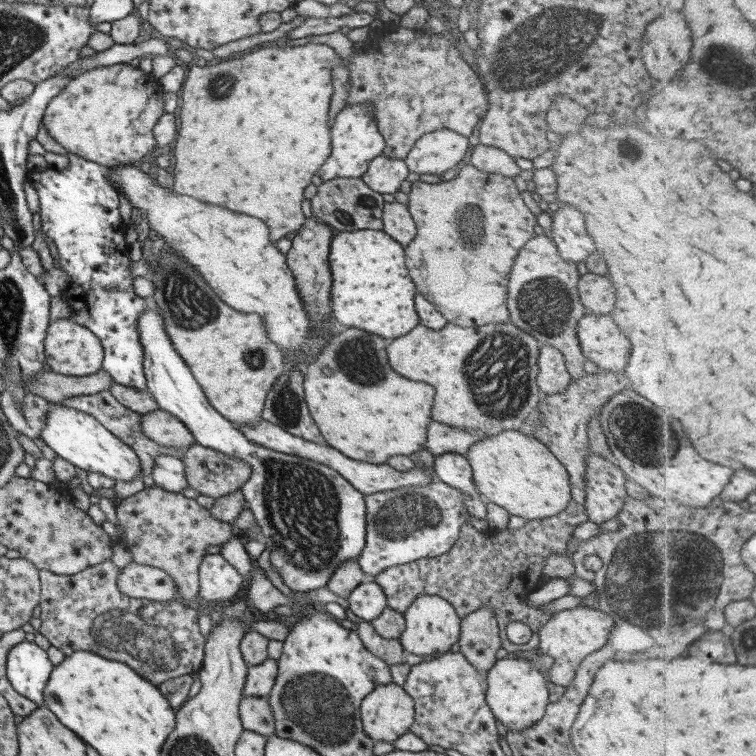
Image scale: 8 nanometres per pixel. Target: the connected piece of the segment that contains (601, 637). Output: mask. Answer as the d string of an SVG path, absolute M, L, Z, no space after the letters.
M577 606L549 614L545 624L537 628L536 649L538 653L553 658L553 663L546 670L549 683L566 688L574 677L577 665L584 657L599 650L605 644L611 628L613 628L611 617L597 609Z

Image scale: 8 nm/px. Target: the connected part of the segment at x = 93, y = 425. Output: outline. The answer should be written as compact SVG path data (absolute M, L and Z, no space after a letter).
M49 403L46 409L44 426L38 438L51 449L57 457L71 462L76 468L86 472L103 474L114 482L128 482L141 468L139 458L123 442L113 437L95 418L83 414L73 407L59 403Z

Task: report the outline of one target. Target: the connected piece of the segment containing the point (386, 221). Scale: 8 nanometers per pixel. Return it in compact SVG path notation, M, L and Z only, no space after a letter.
M384 202L381 220L382 231L403 247L415 237L416 228L405 204Z

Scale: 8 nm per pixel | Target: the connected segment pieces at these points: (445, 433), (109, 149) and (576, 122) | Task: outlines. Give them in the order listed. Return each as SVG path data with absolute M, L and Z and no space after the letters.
M431 421L426 429L422 449L434 457L446 453L464 456L471 446L483 438L485 436L482 431L463 431Z
M127 63L93 68L74 77L51 98L42 114L43 128L67 153L75 153L83 160L96 162L104 167L138 164L157 145L152 128L164 113L162 93L158 80Z
M554 95L553 105L545 113L548 130L558 135L577 133L581 129L582 119L589 112L580 103L573 102L568 95Z

